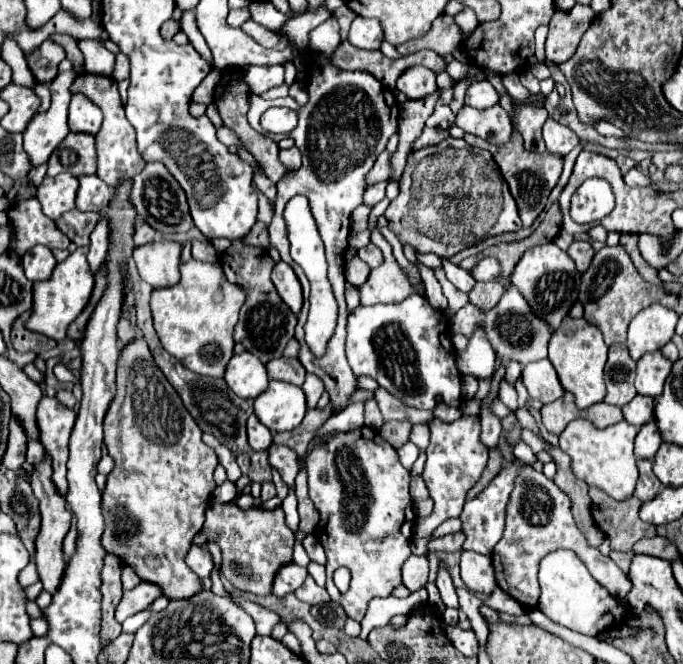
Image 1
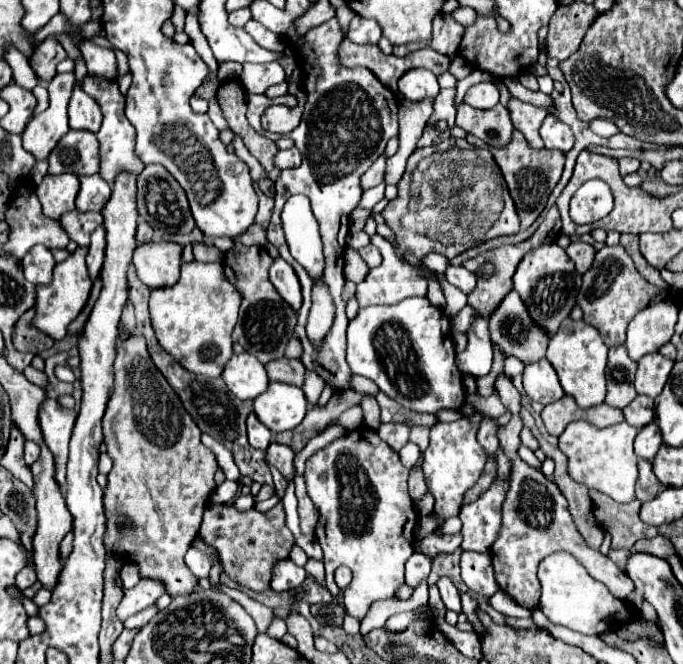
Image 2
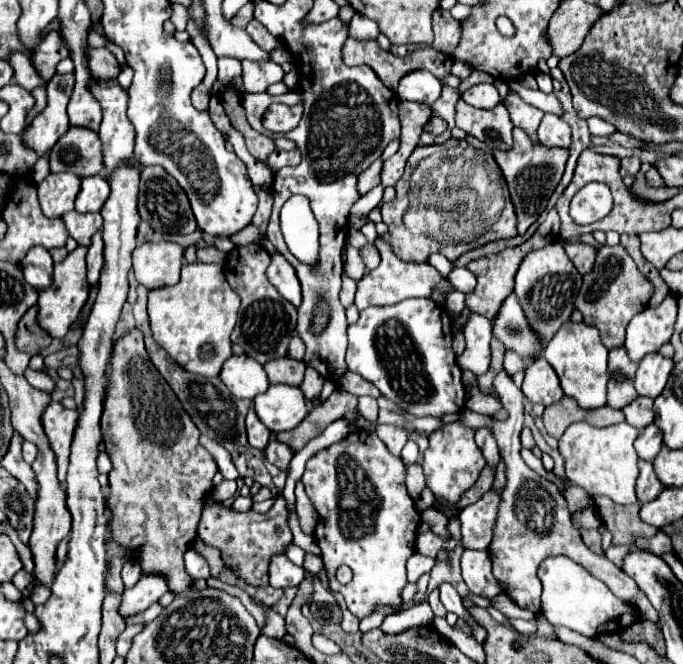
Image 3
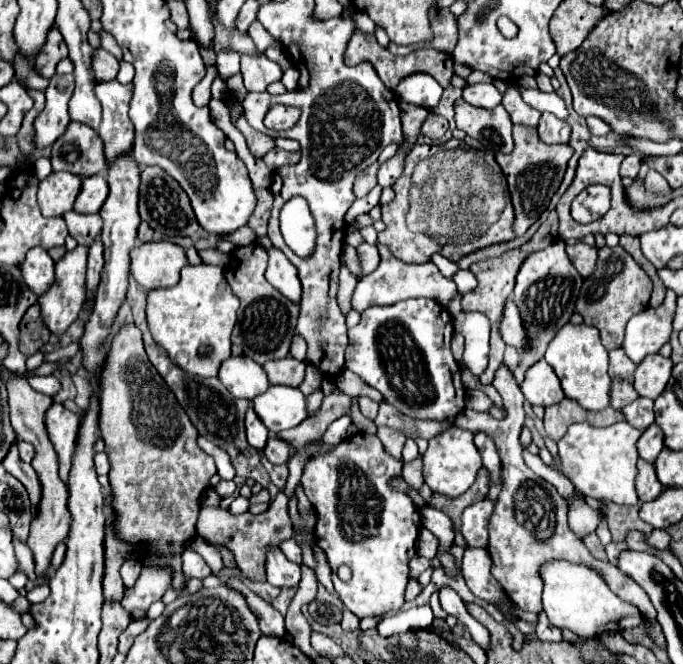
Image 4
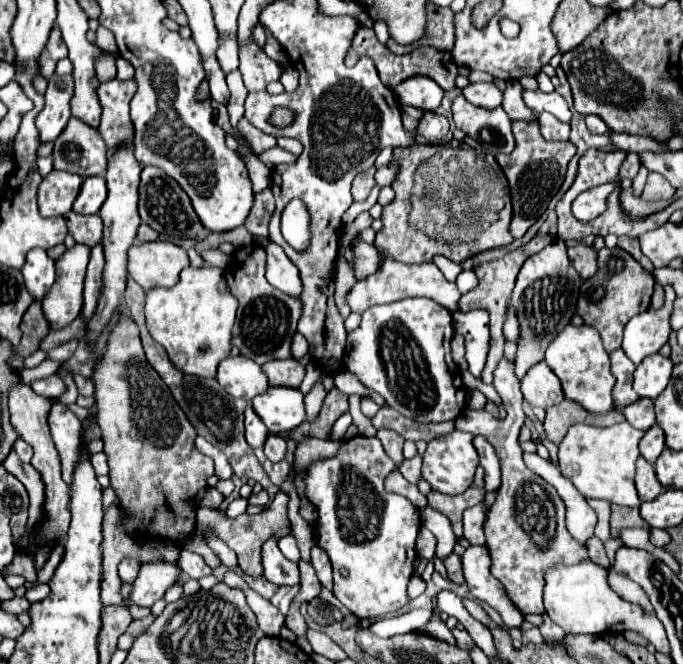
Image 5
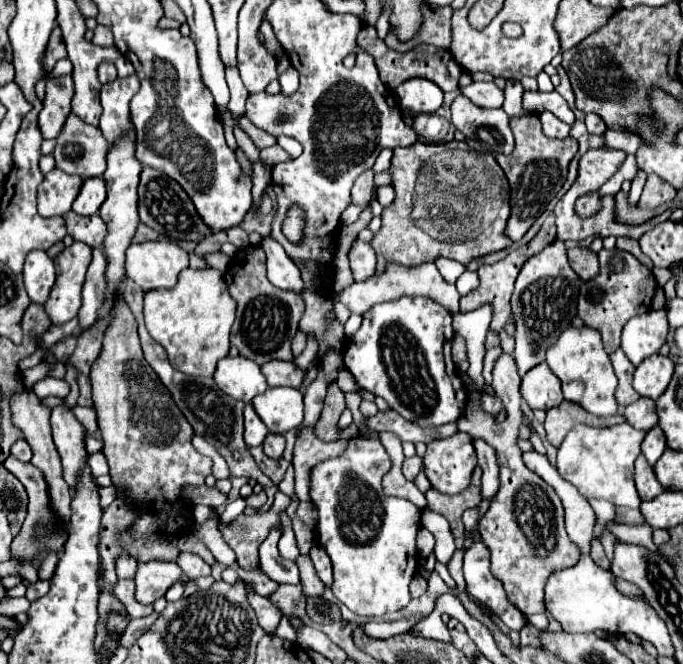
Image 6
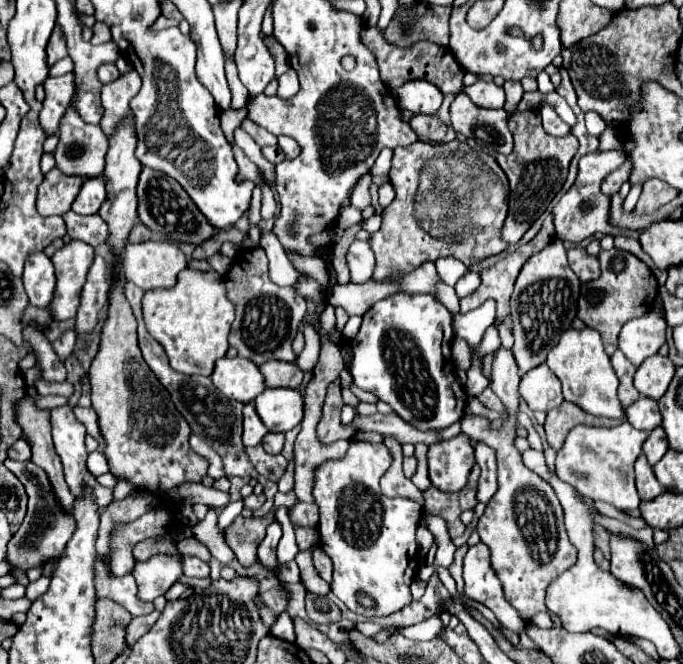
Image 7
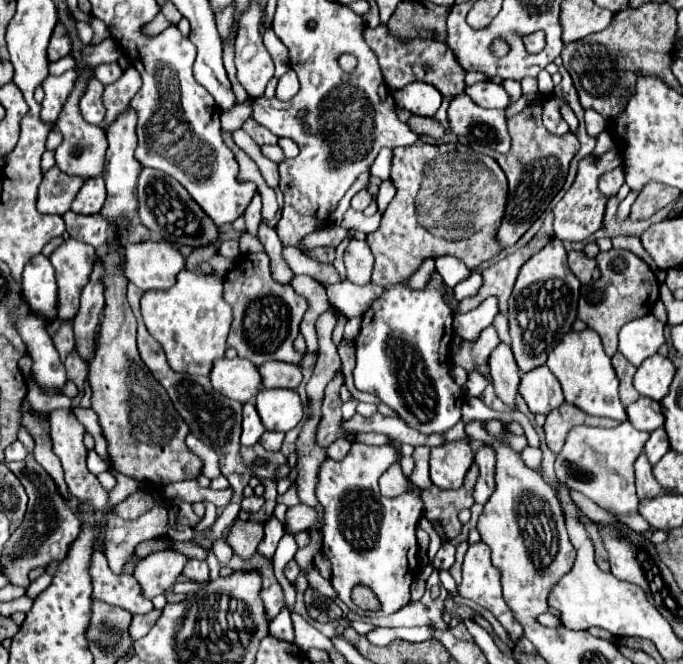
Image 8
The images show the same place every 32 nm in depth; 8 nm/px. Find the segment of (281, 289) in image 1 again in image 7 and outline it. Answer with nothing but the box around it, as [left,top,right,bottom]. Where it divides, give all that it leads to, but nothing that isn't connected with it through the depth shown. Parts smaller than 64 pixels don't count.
[260,230,298,286]

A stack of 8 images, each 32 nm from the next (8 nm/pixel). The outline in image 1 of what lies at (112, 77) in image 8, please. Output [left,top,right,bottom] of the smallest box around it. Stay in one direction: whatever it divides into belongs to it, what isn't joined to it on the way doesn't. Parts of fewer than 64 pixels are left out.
[78,40,116,78]

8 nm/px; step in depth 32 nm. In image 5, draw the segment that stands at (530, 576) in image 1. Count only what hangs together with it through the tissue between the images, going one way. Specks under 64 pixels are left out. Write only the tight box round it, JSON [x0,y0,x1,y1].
[456,358,652,614]

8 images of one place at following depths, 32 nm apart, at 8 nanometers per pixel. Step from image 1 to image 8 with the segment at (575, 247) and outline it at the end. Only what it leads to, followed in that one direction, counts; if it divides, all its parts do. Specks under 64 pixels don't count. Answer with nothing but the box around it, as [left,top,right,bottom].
[568,250,600,284]

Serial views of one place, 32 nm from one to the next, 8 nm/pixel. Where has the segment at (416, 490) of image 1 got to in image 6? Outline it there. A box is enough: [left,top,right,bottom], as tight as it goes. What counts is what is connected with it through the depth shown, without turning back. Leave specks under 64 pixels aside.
[402,456,422,480]

